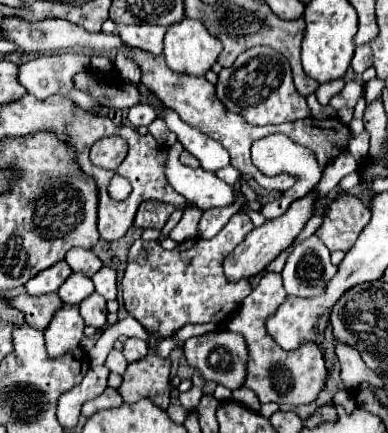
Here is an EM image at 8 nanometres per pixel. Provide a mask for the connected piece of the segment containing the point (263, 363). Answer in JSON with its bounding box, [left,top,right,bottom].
[229,274,325,406]

